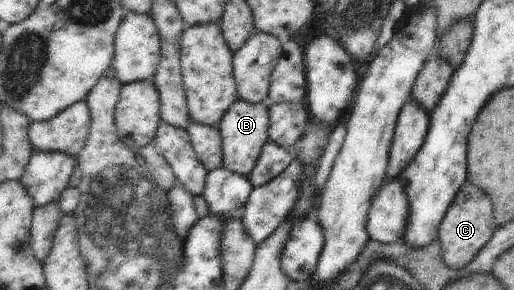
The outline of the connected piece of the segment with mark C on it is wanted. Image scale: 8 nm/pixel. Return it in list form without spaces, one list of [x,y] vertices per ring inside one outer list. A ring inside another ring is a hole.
[[[466,180],[447,209],[438,230],[441,256],[445,266],[453,274],[463,270],[491,240],[497,228],[497,223],[493,220],[491,198],[481,188]]]

